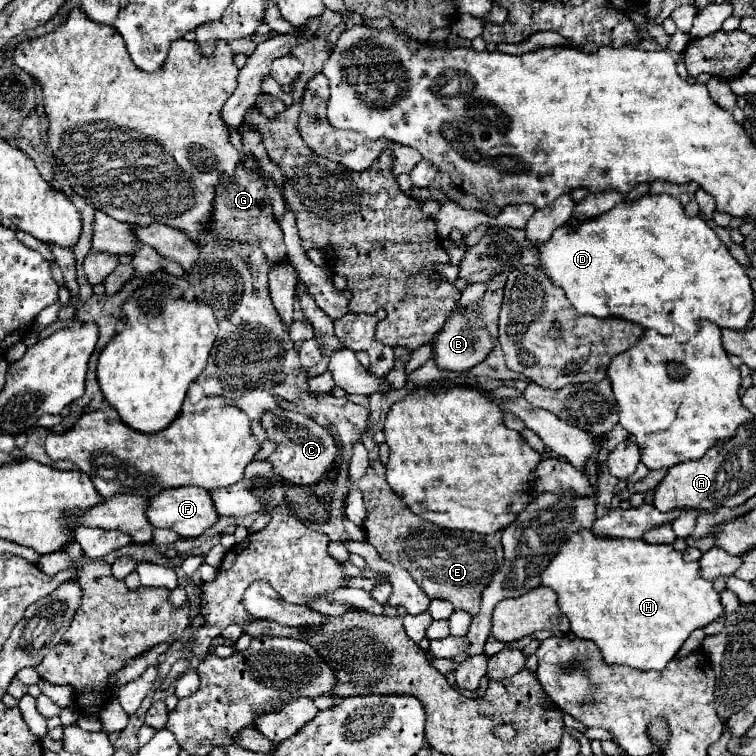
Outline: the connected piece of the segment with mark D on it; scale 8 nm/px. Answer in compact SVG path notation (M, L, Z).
M644 195L642 199L634 201L634 203L620 203L616 209L610 209L608 213L602 213L600 217L596 217L596 221L584 221L584 225L580 225L580 229L576 233L568 233L568 225L564 227L558 227L554 231L554 237L550 237L548 243L542 243L538 247L540 251L540 261L542 261L542 267L546 271L546 275L564 289L566 297L570 299L570 303L574 305L574 309L578 313L584 313L584 315L592 315L592 317L600 317L600 319L606 319L606 317L618 317L618 319L624 319L624 321L630 321L630 323L636 323L636 325L642 325L644 329L654 329L658 331L660 335L674 335L678 337L678 341L688 341L692 339L698 329L700 329L700 321L712 321L714 325L718 325L720 329L744 329L754 313L754 293L752 293L752 287L750 287L750 277L746 275L744 267L730 255L728 247L718 239L718 235L706 225L706 221L702 217L688 217L680 205L680 201L676 201L674 197L668 197L668 195Z

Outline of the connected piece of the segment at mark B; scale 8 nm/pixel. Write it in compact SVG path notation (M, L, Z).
M450 311L442 329L434 335L432 349L434 349L436 365L444 371L456 371L456 373L462 373L472 369L474 365L480 365L494 349L494 341L484 327L486 323L480 317L470 317L468 321L468 317L460 317L460 311Z

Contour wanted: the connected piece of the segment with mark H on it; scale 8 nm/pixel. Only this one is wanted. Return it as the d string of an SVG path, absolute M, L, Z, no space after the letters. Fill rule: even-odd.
M580 531L580 533L572 535L566 543L562 543L560 553L554 555L550 565L542 571L542 585L550 587L550 589L554 589L558 593L558 605L560 605L562 613L570 619L572 633L576 637L596 643L596 647L602 653L602 659L608 665L630 665L630 667L636 667L640 671L650 671L650 669L664 671L666 665L674 659L674 655L680 651L680 647L684 645L684 641L690 637L690 633L694 629L706 627L708 623L712 623L712 621L716 621L716 619L720 619L724 615L724 607L720 603L720 593L714 589L712 581L708 581L708 579L704 579L700 575L700 563L698 561L684 561L682 553L674 551L672 545L650 545L650 543L646 543L642 539L602 539L602 537L596 537L590 531Z

